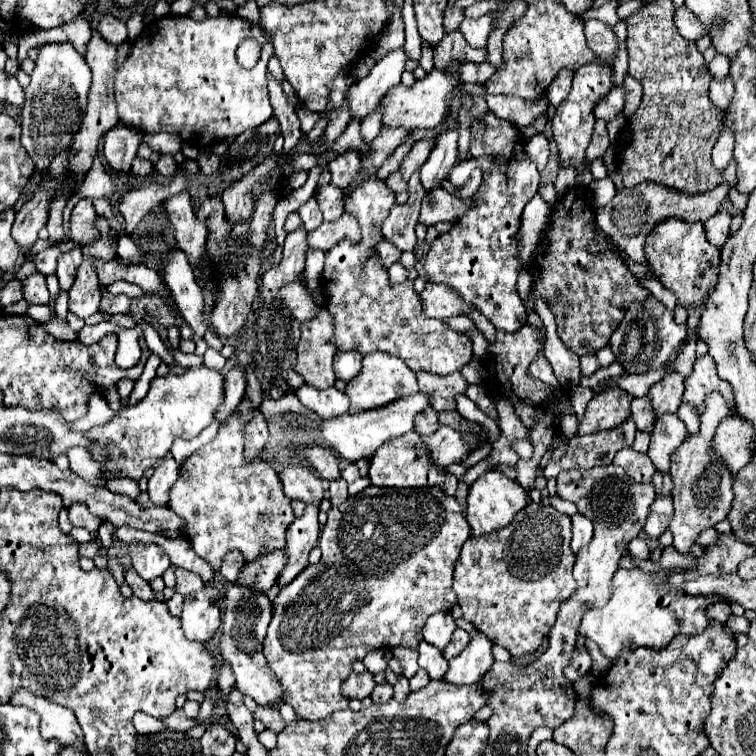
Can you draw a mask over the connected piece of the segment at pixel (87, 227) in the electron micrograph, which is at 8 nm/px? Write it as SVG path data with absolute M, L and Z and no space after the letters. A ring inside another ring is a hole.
M81 200L69 220L69 232L71 232L71 242L83 246L87 242L93 242L97 238L97 230L93 228L93 222L97 218L97 212L91 204L91 200Z

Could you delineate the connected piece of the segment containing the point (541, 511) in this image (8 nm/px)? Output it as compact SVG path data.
M529 502L519 516L499 532L485 536L471 536L459 554L459 564L453 572L453 590L457 592L463 618L471 622L479 632L483 632L493 644L499 644L511 652L513 658L533 654L543 638L549 634L551 624L559 612L559 604L567 600L577 588L571 574L575 564L575 554L571 552L571 520L565 514L559 514L551 506Z

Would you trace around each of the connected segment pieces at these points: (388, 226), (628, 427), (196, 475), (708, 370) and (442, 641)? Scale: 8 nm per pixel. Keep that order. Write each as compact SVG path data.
M419 170L409 180L409 200L405 204L395 204L383 222L383 238L397 246L401 252L413 250L417 236L415 236L415 222L420 215L421 200L425 189L420 180Z
M629 418L621 426L609 430L609 432L597 432L589 436L573 436L567 444L565 456L561 460L549 460L545 466L543 476L555 478L563 470L587 470L591 466L607 466L613 462L613 456L633 444L635 438L635 422Z
M229 422L219 428L215 440L185 460L179 480L171 488L169 508L183 518L191 548L215 572L229 550L237 548L251 562L285 548L285 532L295 520L291 500L283 494L275 470L263 460L251 464L243 460L243 434Z
M701 356L693 364L693 372L685 380L685 396L683 402L691 402L697 406L697 412L703 412L703 400L709 392L721 392L723 398L733 404L733 388L727 380L717 376L717 368L711 356Z
M437 612L427 618L427 622L423 626L423 638L425 638L425 642L433 644L435 648L443 650L449 644L455 628L457 628L455 620L451 618L449 612Z

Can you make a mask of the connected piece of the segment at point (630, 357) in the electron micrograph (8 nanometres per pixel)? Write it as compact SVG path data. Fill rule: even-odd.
M649 296L643 302L631 302L625 312L623 324L611 336L611 350L623 364L627 374L643 374L653 366L669 362L687 338L687 324L677 324L675 314L669 312L659 300Z

